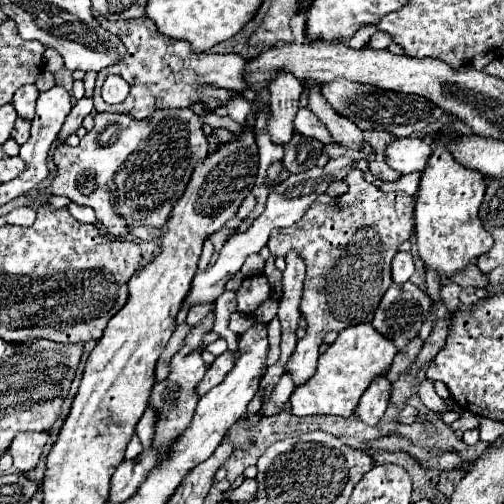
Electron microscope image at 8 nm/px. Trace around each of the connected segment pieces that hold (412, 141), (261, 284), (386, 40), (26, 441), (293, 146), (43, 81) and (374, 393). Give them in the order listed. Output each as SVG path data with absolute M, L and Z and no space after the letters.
M416 136L398 138L390 142L386 148L386 162L402 176L412 172L424 172L430 156L432 156L432 146L428 146L422 138Z
M264 274L244 278L242 286L238 288L238 312L250 314L268 296L270 296L270 284L268 284Z
M378 30L376 34L372 34L372 38L370 38L370 42L368 42L366 46L368 46L368 48L386 48L390 42L392 42L392 36Z
M22 432L16 434L10 444L10 454L14 458L14 466L22 472L28 472L36 466L42 446L48 440L48 432Z
M294 134L290 138L290 142L284 144L282 164L290 174L310 170L310 168L316 166L316 160L322 154L322 150L324 150L324 144L318 142L316 138Z
M42 70L40 72L40 76L38 76L38 80L36 80L36 88L42 92L42 90L48 90L48 88L52 88L56 84L56 78L54 78L54 74L50 72L50 70Z
M378 376L368 390L362 394L356 414L360 416L360 420L364 420L370 426L376 426L384 414L384 410L388 408L388 398L390 398L390 382L386 376Z

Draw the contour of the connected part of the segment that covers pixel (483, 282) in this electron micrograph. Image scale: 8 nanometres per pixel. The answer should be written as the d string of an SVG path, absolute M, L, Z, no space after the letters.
M476 264L466 266L466 270L454 274L454 278L450 280L456 282L458 286L474 286L474 288L486 288L490 284L490 276L484 274Z

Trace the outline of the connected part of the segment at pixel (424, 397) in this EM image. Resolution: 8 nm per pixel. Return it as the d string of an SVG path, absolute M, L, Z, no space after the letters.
M424 380L424 382L420 384L420 388L418 388L418 396L420 396L420 400L424 402L424 406L426 406L426 408L430 408L430 410L434 410L434 412L458 410L458 406L456 406L456 404L452 404L450 408L444 404L444 400L436 394L436 390L434 390L434 386L432 386L432 382L430 382L430 380Z

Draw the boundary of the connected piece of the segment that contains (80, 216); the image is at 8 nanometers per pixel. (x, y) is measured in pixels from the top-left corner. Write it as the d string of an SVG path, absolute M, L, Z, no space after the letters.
M71 202L68 205L68 210L72 216L79 222L86 222L86 224L96 224L96 214L90 207L80 206L76 203Z

